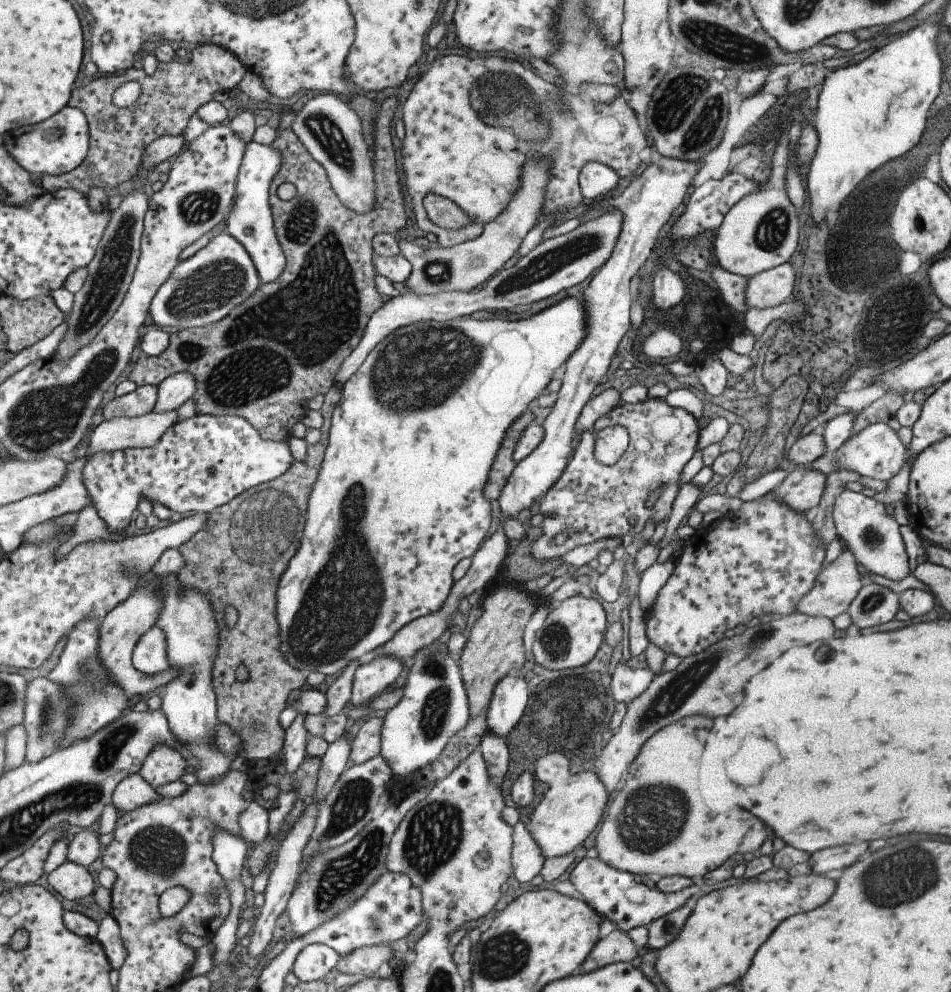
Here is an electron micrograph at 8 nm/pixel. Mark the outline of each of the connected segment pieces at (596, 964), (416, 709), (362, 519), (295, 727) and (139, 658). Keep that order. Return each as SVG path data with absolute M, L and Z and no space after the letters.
M620 929L613 930L595 944L578 972L589 973L612 963L630 963L637 951L629 933Z
M429 645L417 651L413 656L414 665L409 670L407 682L404 685L402 700L391 708L383 720L381 732L381 751L392 771L393 778L399 778L400 781L408 779L415 772L428 769L431 765L441 758L442 751L445 750L449 740L457 732L460 732L469 723L469 700L466 689L461 677L461 669L458 667L458 659L453 658L446 648Z
M564 298L562 302L526 320L474 320L463 316L440 322L420 321L395 330L368 353L360 368L341 386L341 401L334 409L325 455L309 496L303 537L276 589L275 617L281 638L279 648L282 656L295 669L332 676L352 661L365 660L367 653L388 642L405 624L436 612L444 604L453 585L454 567L481 547L486 532L492 526L491 500L486 498L484 490L506 431L528 411L532 400L546 392L552 374L584 342L586 328L588 322L584 302L580 298Z
M296 716L291 725L286 727L282 745L285 757L285 774L294 774L306 758L306 740L308 731L304 725L305 716Z
M158 627L147 630L136 643L132 662L134 668L147 675L164 674L169 668L166 637Z

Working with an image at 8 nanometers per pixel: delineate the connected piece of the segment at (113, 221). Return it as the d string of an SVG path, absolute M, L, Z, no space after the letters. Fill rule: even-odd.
M183 134L164 135L153 140L144 149L141 163L133 176L132 190L123 198L120 205L109 214L109 221L104 234L98 243L94 258L87 264L88 276L81 290L73 295L74 304L66 318L66 332L58 345L57 351L51 356L52 361L65 365L81 348L90 344L101 328L116 314L117 308L122 304L126 291L133 279L137 262L141 253L141 236L143 233L143 220L149 207L149 200L144 191L144 184L148 174L154 166L177 156L184 148L186 140Z

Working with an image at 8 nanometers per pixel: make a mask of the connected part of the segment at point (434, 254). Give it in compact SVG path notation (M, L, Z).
M542 158L536 162L530 159L522 170L521 185L508 206L494 220L486 223L482 234L471 241L453 247L424 250L412 242L400 240L396 234L400 254L411 264L411 275L406 281L407 290L417 295L437 295L441 292L470 292L482 287L484 282L490 280L514 254L517 254L522 240L538 222L549 181L550 167L551 160L546 161Z

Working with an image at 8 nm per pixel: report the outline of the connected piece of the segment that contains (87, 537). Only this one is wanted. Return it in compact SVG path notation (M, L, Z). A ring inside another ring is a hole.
M90 504L79 513L78 522L75 524L73 534L67 541L54 550L54 557L60 561L81 543L102 539L103 541L121 541L128 537L120 531L111 531L109 526L101 520L98 511Z

